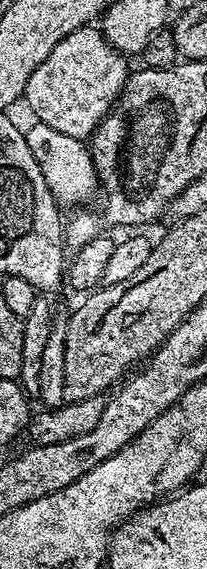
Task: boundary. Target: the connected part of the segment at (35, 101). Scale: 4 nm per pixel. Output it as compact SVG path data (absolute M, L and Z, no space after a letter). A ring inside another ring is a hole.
M84 27L65 35L49 51L49 59L29 75L25 102L35 112L34 120L53 127L53 131L61 131L61 135L90 138L127 87L127 61L124 54L109 44L102 28Z

